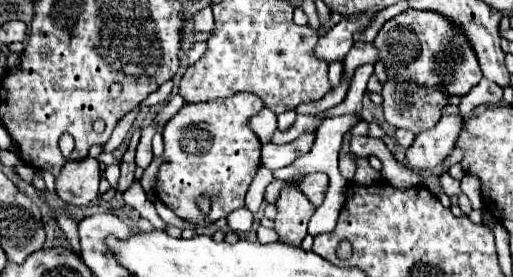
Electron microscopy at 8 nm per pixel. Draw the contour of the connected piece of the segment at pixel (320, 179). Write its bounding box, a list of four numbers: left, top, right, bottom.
[299,172,329,206]

